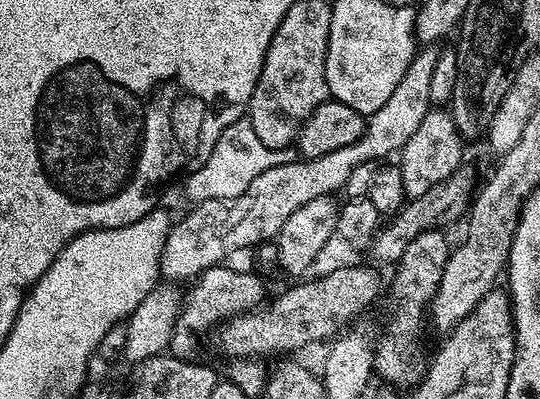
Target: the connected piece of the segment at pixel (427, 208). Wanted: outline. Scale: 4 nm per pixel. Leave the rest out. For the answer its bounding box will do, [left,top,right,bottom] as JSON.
[373,167,476,266]

